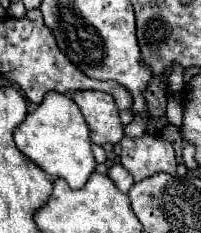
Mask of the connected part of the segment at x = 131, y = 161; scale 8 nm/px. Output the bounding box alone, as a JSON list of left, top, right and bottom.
[121,132,175,182]

